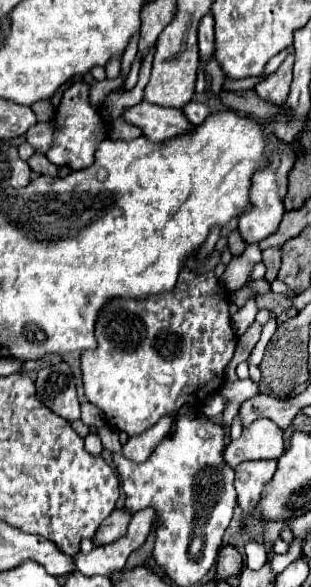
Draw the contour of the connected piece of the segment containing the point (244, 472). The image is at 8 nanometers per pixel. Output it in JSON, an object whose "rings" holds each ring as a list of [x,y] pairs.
{"rings":[[[257,460],[257,462],[243,462],[235,468],[235,488],[239,494],[239,508],[243,510],[245,518],[249,510],[257,506],[257,498],[261,498],[261,490],[265,482],[269,482],[275,474],[277,460]]]}

